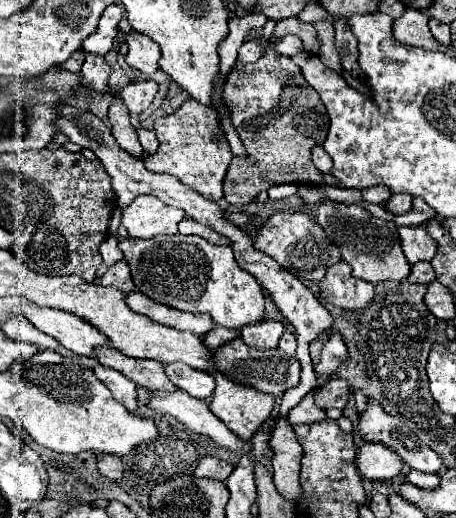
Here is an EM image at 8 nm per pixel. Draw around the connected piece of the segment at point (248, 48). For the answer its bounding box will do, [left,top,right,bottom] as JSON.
[238,39,270,63]

